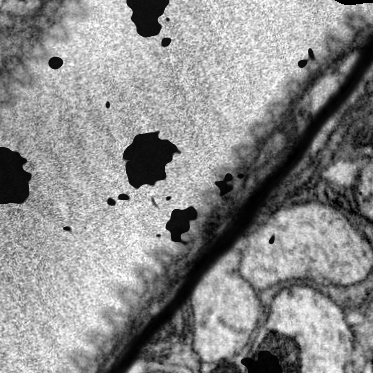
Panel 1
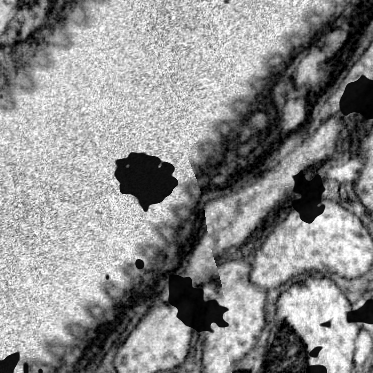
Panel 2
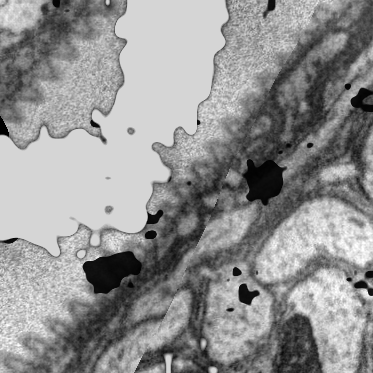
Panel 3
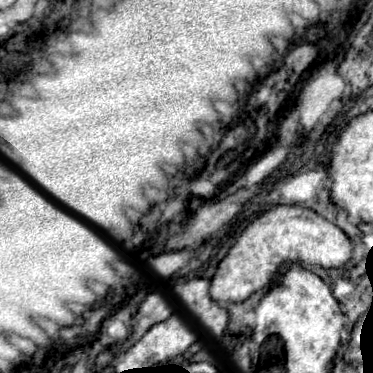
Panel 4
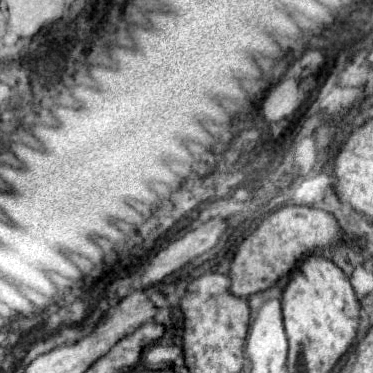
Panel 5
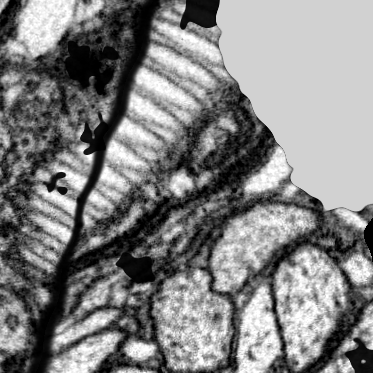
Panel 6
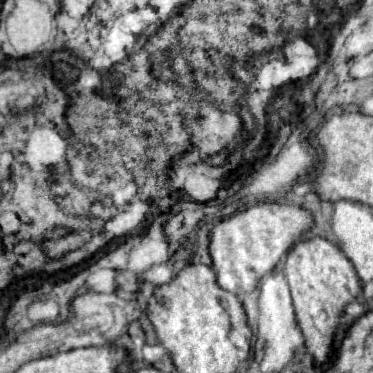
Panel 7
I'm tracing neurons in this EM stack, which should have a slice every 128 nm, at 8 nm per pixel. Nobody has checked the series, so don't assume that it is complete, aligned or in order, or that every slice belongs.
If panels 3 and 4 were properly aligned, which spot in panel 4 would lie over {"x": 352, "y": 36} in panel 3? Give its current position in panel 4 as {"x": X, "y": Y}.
{"x": 330, "y": 44}

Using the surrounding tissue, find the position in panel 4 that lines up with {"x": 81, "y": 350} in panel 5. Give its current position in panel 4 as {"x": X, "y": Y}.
{"x": 103, "y": 348}

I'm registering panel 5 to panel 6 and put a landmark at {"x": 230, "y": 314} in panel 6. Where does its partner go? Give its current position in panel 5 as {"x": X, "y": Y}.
{"x": 245, "y": 318}

